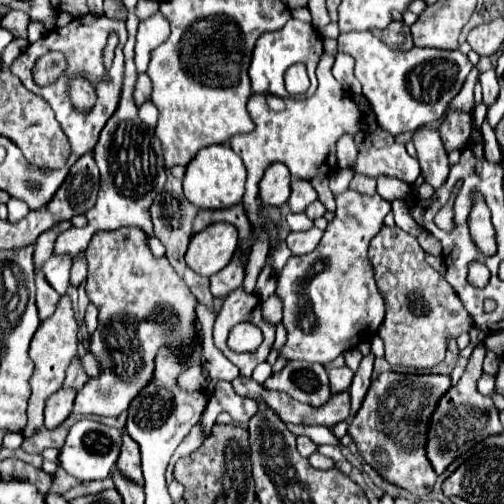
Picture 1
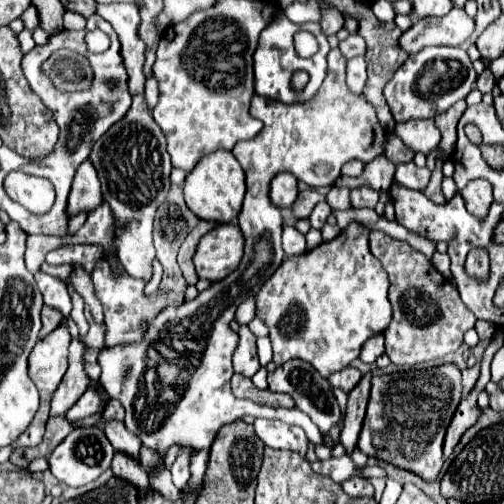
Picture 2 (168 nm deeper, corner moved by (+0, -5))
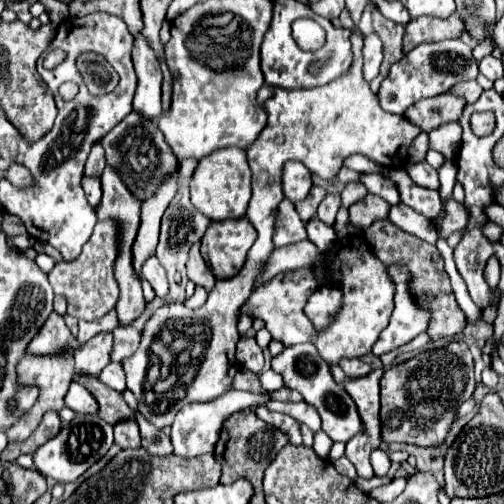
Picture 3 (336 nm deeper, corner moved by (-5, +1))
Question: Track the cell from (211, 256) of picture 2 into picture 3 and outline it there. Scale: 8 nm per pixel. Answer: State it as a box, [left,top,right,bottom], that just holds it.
[202,217,256,279]

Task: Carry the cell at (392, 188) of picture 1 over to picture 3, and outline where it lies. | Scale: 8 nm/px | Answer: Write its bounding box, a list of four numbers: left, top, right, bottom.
[388,203,438,245]

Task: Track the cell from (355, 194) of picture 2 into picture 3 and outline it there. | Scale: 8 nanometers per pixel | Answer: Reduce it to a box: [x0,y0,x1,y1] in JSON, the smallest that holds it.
[350,193,390,229]

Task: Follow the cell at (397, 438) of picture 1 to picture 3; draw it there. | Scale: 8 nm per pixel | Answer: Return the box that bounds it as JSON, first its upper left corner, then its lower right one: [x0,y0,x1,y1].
[380,341,474,447]

